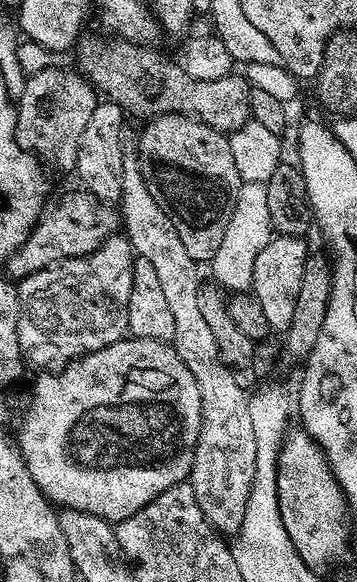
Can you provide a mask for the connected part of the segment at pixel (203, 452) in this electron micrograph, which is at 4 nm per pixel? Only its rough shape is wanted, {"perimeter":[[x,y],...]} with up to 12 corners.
{"perimeter":[[124,154],[118,210],[158,274],[171,347],[198,382],[190,477],[210,527],[235,537],[254,486],[249,393],[198,307],[202,277]]}

